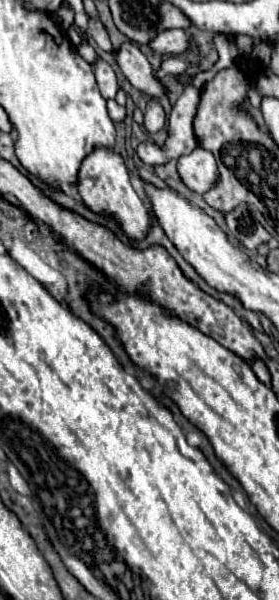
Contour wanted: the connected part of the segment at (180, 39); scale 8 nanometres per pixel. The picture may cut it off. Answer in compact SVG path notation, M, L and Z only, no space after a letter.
M167 29L149 41L149 47L161 55L183 53L189 47L189 37L183 29Z

